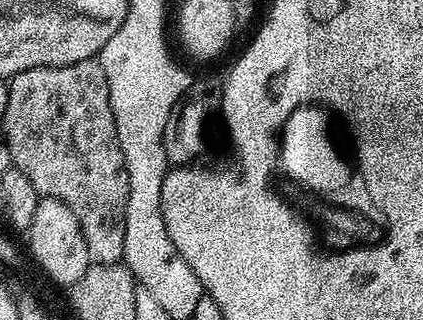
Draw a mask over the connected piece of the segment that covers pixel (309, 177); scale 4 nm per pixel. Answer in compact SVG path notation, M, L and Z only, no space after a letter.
M304 104L289 114L281 133L279 160L282 171L284 168L301 187L311 192L337 192L346 186L351 172L353 176L352 167L350 170L342 150L335 145L330 118L326 107Z

